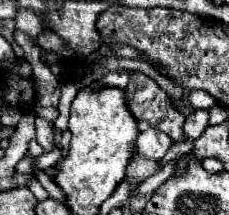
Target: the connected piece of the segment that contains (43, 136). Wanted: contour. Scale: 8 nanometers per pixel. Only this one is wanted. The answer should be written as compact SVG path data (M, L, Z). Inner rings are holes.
M37 116L35 118L37 122L37 142L43 146L45 152L51 152L55 146L53 146L53 126L43 120L43 116Z

